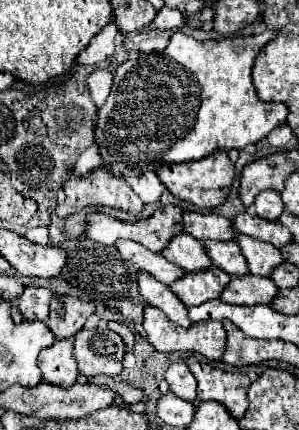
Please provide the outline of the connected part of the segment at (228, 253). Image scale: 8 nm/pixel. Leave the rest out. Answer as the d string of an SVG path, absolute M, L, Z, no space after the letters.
M204 241L206 255L210 257L212 265L220 267L230 275L246 275L248 265L240 253L236 241Z

